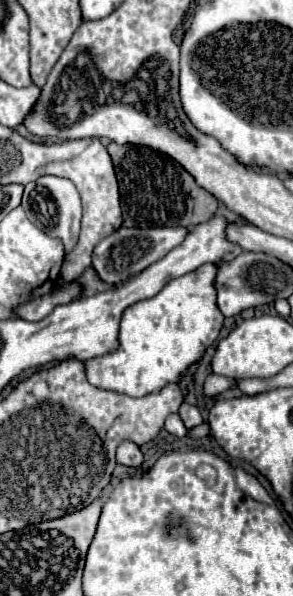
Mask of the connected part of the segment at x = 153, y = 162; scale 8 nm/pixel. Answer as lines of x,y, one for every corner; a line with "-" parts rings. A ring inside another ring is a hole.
110,144
108,152
112,156
120,198
122,198
122,216
124,228
154,228
154,226
184,226
194,228
200,222
206,222
214,216
218,200
200,188
196,180
170,156
156,152
146,146
132,144

